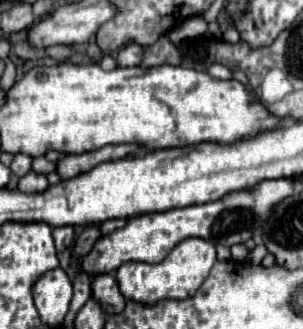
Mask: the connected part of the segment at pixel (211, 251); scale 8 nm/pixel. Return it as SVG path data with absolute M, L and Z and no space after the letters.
M189 237L185 241L181 241L179 245L175 245L175 249L161 261L161 263L123 263L115 277L119 281L121 293L137 303L147 303L153 305L161 299L189 299L193 297L193 293L197 293L197 289L201 287L201 283L205 281L205 277L209 275L209 269L213 267L217 259L217 251L215 245L199 239L199 237Z

